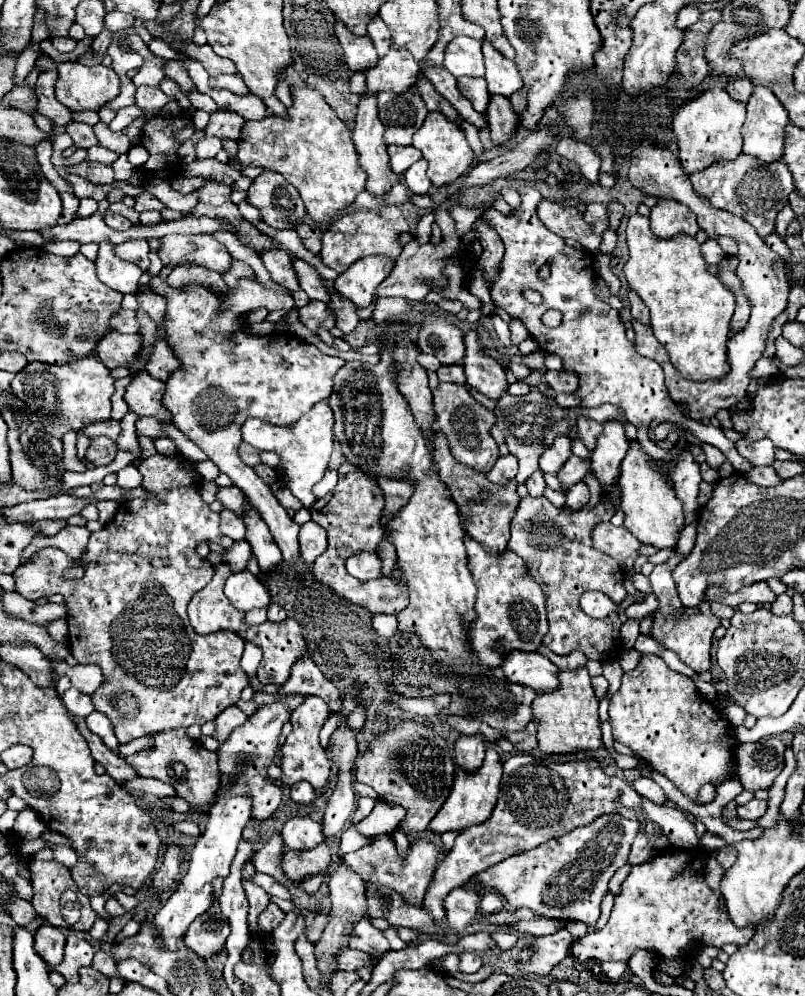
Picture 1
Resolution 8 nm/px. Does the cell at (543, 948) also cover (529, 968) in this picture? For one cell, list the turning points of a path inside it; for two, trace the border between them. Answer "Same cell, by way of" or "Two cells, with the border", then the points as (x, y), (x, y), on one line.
Same cell, by way of (542, 961)

